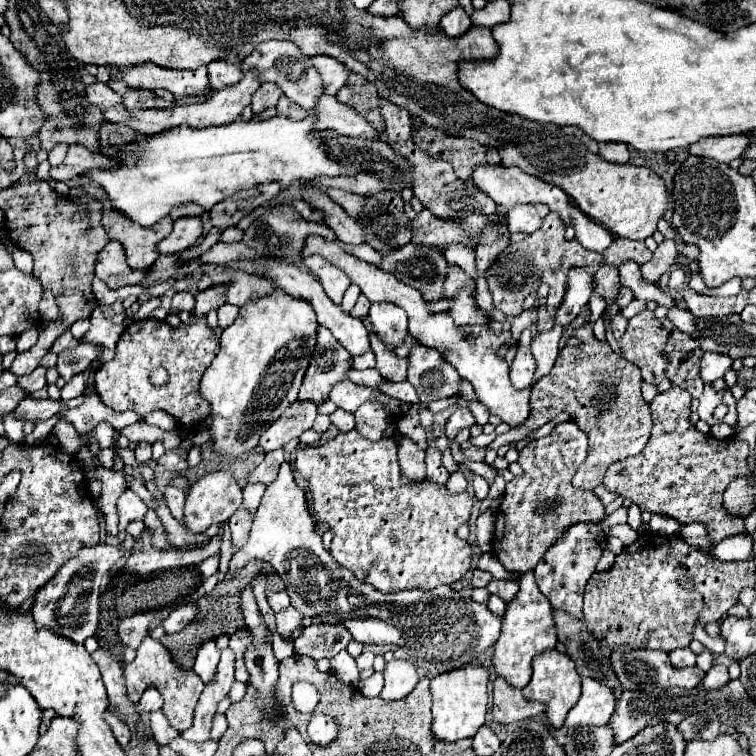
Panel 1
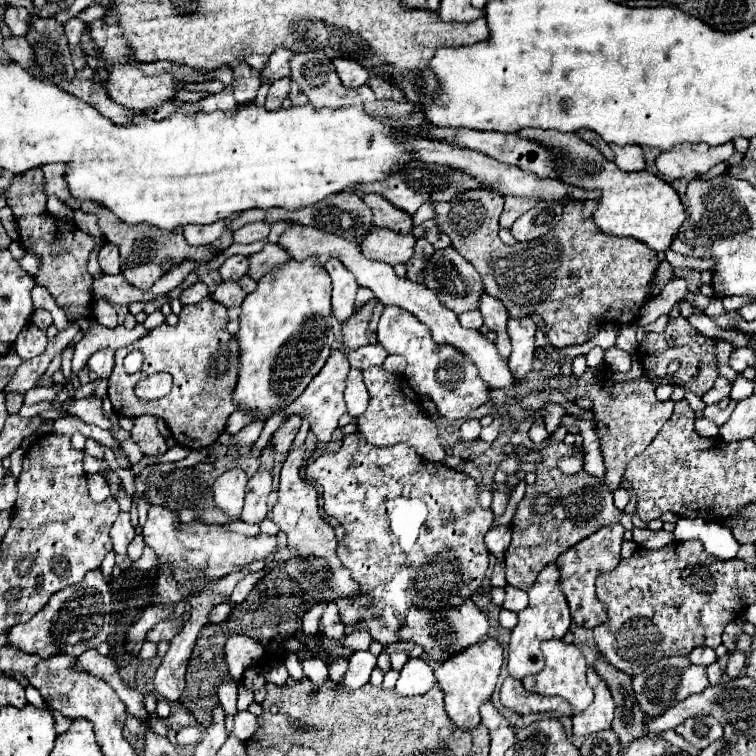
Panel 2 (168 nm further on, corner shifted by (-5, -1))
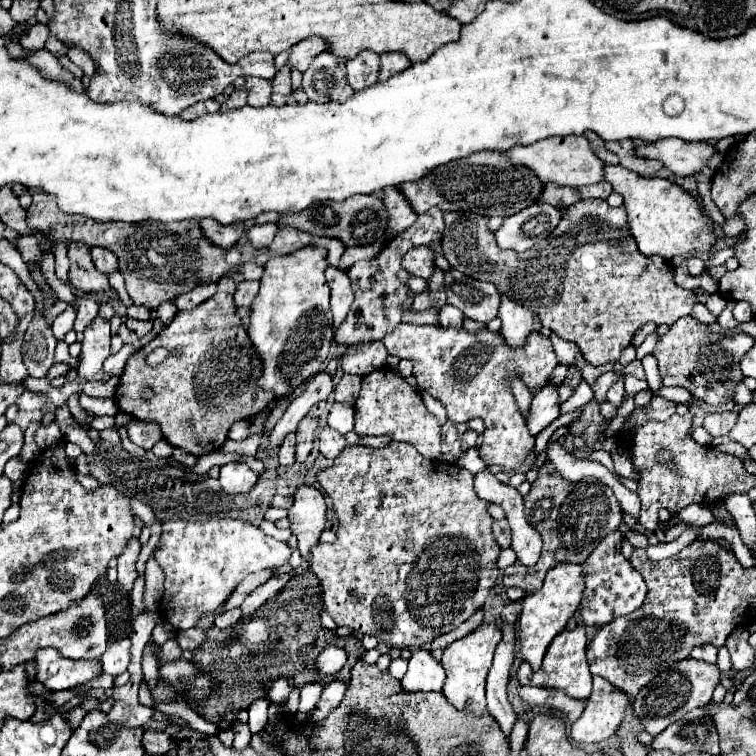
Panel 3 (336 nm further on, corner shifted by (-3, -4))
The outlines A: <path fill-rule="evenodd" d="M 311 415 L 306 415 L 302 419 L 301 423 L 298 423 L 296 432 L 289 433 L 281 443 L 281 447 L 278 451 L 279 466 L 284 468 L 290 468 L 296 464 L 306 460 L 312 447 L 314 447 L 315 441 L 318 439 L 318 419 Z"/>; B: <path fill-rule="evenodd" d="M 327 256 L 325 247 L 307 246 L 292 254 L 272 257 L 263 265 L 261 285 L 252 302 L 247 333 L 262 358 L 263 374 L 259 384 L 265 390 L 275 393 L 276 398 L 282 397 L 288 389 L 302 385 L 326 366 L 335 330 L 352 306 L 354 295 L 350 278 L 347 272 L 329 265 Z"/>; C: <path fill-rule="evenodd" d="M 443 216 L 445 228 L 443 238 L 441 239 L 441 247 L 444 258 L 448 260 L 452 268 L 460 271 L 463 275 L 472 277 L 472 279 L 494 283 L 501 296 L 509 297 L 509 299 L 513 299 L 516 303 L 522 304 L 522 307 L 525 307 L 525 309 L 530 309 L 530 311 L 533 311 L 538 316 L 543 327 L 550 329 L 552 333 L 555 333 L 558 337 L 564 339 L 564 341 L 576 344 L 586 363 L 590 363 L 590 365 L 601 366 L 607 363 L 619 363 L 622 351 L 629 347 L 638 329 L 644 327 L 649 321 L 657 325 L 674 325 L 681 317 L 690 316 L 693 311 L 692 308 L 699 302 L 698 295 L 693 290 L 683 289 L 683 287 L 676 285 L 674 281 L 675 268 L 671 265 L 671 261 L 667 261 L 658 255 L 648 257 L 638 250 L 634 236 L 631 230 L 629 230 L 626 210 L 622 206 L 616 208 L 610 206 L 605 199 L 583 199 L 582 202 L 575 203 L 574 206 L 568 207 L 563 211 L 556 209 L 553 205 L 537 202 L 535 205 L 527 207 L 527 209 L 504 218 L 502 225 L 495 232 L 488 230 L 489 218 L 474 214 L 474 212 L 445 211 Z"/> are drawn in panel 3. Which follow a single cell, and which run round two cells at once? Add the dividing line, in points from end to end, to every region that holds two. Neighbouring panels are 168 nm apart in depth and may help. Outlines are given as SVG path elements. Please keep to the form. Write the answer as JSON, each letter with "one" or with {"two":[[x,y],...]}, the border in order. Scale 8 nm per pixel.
{"A":{"two":[[295,432],[295,459],[297,461]]},"B":{"two":[[331,266],[324,272],[324,278],[330,290],[328,304],[334,330]]},"C":{"two":[[562,211],[561,217],[548,236],[523,251],[502,249],[494,241],[494,232]]}}

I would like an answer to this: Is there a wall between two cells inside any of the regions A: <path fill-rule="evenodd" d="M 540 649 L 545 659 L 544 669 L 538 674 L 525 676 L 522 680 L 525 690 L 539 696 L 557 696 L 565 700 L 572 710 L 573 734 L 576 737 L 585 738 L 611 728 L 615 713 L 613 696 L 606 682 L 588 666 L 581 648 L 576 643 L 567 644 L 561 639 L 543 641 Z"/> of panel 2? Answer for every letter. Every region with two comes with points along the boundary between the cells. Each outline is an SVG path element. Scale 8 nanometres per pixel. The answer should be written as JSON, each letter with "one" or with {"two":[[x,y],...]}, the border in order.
{"A":{"two":[[589,667],[586,671],[586,681],[593,692],[593,699],[582,711],[573,715]]}}

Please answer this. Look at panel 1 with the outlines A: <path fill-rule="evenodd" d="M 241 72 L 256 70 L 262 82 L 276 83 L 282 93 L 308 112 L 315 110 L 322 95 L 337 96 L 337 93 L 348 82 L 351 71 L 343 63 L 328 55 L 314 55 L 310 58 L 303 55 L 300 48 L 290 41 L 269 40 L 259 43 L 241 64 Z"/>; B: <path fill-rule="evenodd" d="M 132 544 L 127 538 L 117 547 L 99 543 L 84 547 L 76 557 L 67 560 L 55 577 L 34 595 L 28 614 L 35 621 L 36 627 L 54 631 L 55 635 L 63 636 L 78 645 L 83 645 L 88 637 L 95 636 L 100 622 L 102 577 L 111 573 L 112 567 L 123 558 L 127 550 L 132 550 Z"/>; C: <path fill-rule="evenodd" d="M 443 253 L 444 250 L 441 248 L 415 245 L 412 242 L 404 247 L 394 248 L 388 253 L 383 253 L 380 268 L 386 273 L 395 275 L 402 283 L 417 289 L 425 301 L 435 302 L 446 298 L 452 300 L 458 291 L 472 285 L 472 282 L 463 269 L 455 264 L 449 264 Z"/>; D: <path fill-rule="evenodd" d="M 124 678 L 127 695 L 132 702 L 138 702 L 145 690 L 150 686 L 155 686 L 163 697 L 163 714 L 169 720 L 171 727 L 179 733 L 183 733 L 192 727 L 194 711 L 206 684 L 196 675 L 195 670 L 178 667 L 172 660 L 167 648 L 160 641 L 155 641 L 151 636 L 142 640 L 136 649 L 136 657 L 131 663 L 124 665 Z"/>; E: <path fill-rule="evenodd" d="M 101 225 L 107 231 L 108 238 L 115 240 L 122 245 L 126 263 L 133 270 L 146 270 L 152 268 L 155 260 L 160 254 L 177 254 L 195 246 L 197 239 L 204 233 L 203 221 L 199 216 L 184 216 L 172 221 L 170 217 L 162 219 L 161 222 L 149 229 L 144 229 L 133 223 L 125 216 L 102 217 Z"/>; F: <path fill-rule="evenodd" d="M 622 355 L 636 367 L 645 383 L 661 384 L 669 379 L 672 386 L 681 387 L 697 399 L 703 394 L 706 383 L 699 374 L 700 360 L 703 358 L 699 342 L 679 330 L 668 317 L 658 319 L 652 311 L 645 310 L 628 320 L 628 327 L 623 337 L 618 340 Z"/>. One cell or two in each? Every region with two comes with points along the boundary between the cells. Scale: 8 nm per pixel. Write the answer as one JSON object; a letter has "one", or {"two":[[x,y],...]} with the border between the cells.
{"A":{"two":[[310,58],[310,62],[322,80],[325,94]]},"B":"one","C":{"two":[[450,264],[447,267],[443,283],[446,297]]},"D":"one","E":{"two":[[174,221],[171,231],[157,245],[159,254]]},"F":"one"}

